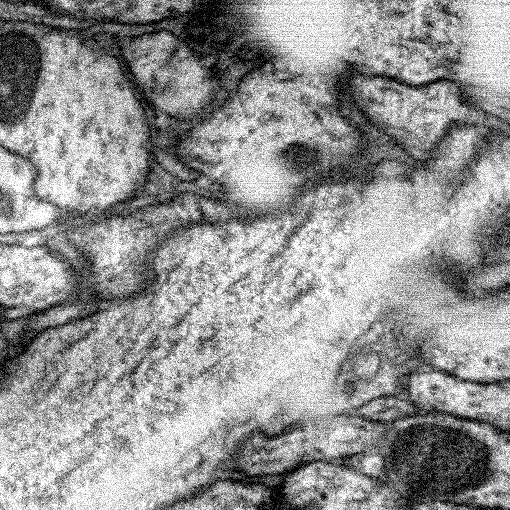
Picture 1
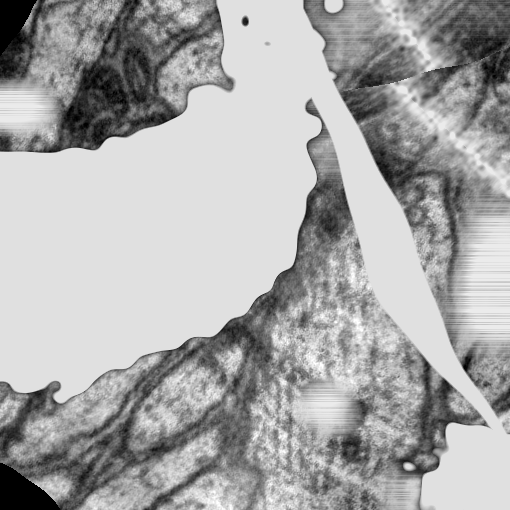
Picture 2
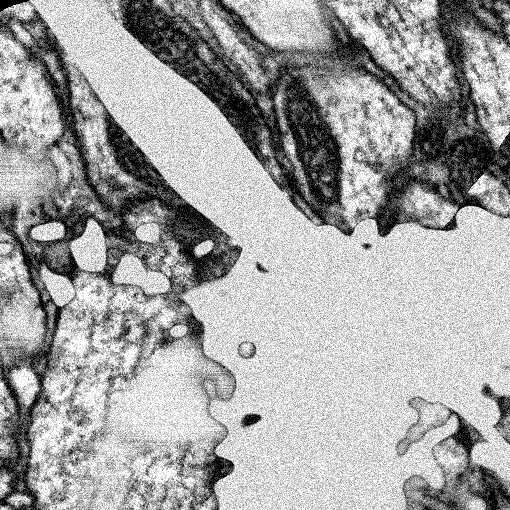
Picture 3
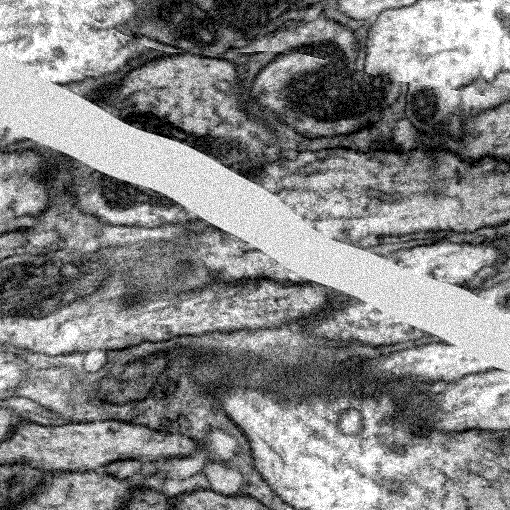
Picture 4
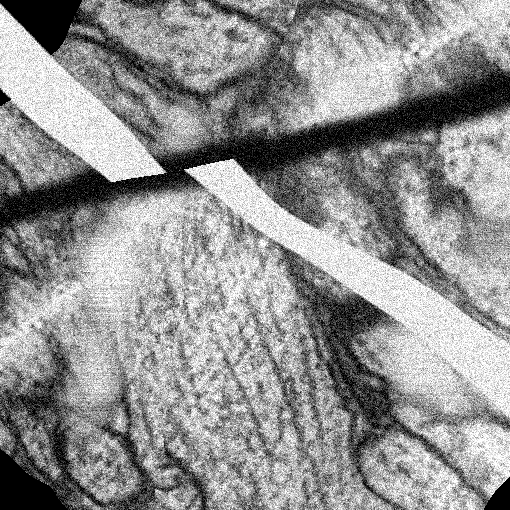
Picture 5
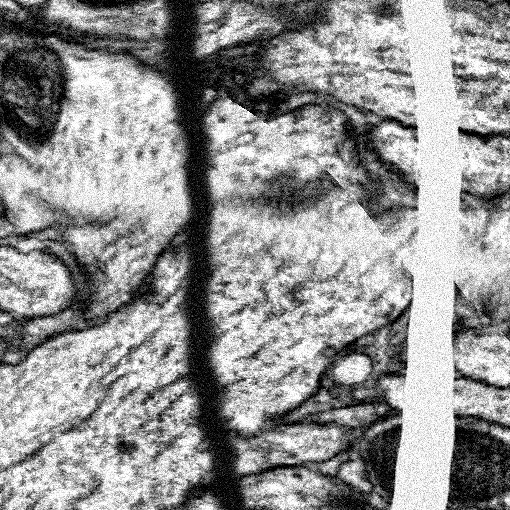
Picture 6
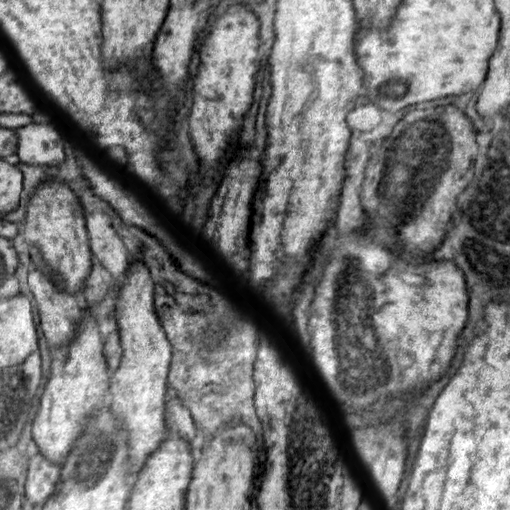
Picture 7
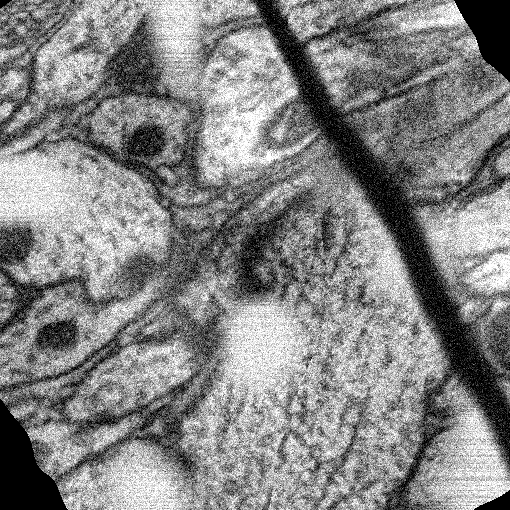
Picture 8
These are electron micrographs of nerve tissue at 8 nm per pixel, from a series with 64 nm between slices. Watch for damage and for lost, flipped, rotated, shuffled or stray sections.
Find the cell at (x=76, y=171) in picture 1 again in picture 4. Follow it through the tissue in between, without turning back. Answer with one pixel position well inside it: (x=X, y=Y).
(x=419, y=52)

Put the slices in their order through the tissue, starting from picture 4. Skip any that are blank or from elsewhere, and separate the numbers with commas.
4, 7, 2, 3, 5, 8, 1, 6

